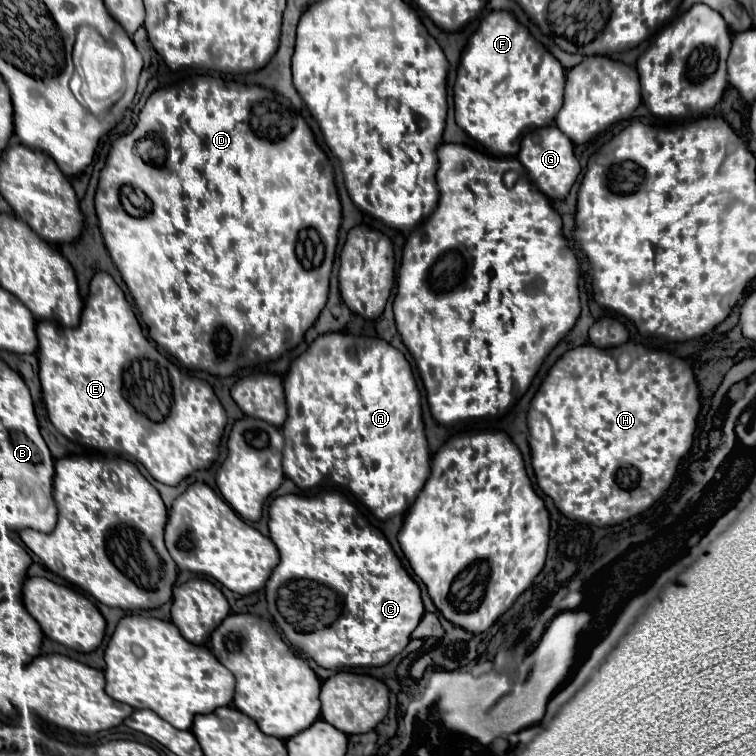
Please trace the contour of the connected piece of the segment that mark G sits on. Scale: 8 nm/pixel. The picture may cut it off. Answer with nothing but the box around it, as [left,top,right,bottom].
[518,126,580,200]

